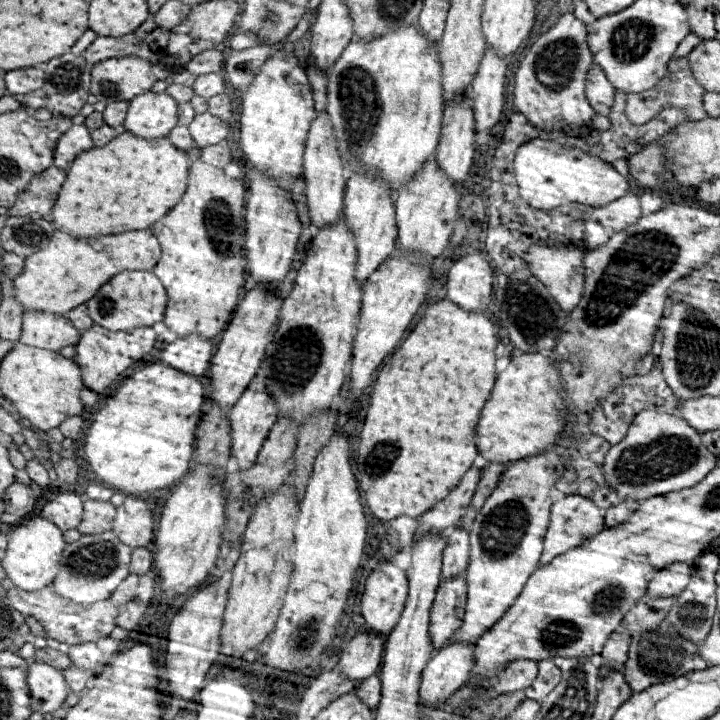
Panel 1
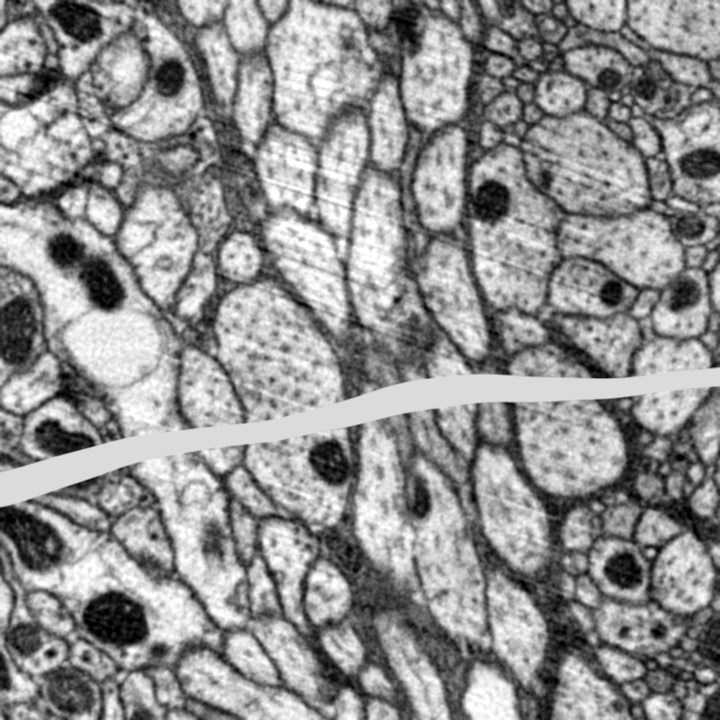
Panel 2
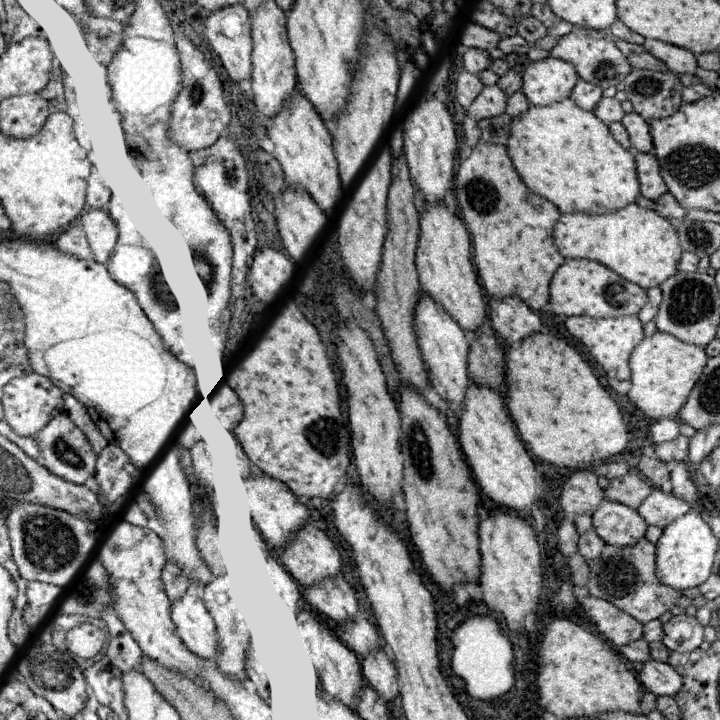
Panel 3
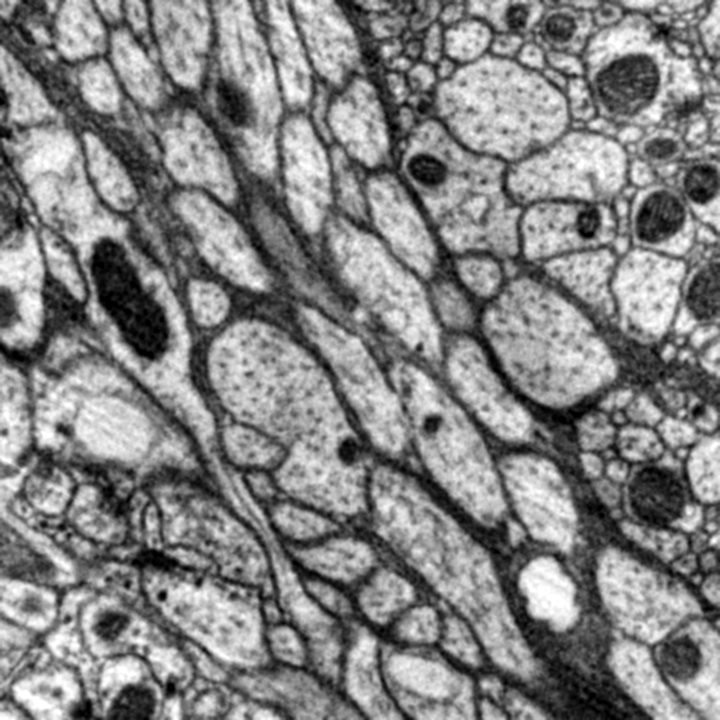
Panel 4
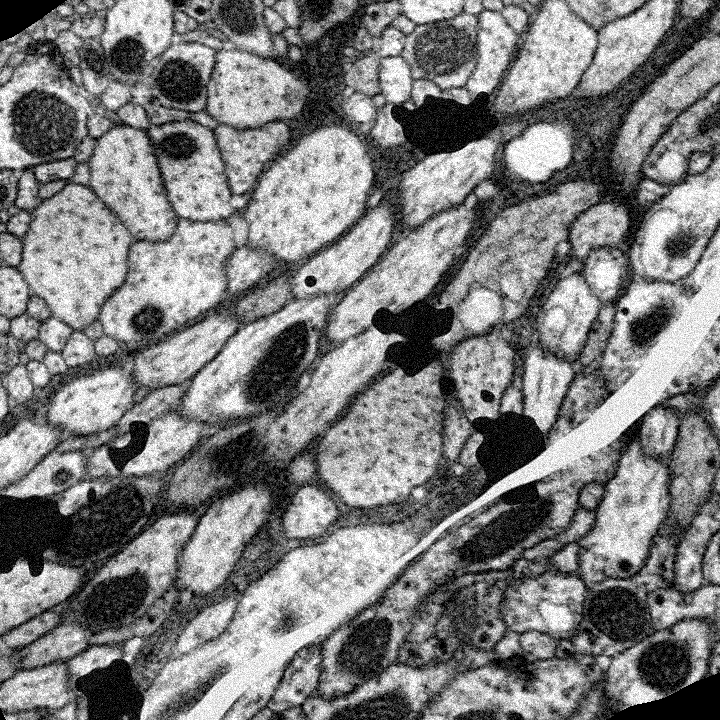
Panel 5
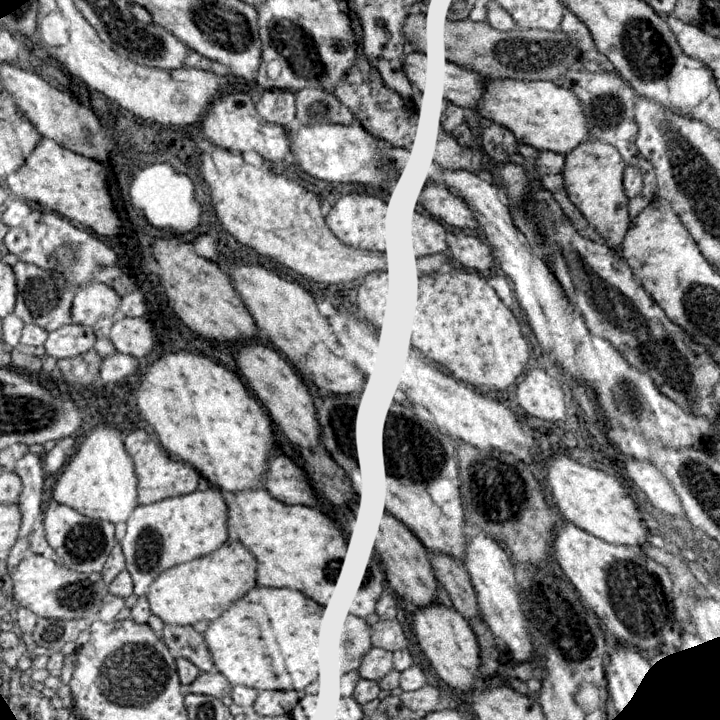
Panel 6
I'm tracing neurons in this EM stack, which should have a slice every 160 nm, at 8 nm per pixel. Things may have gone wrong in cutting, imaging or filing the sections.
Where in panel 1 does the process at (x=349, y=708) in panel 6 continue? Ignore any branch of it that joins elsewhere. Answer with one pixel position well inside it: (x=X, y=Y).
(x=153, y=115)

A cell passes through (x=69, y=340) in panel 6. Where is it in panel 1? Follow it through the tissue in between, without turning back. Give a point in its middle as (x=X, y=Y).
(x=89, y=569)

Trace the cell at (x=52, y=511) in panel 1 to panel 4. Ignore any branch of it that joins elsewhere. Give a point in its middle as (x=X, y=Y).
(x=675, y=434)

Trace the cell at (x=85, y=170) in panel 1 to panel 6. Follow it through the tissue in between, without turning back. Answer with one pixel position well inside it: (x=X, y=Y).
(x=277, y=639)

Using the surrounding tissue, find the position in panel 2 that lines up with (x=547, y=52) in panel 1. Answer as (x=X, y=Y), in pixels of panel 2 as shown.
(x=171, y=45)

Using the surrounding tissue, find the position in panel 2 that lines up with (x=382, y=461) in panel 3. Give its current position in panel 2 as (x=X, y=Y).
(x=379, y=485)

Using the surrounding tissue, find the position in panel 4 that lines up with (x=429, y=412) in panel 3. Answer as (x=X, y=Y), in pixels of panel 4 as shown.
(x=439, y=402)

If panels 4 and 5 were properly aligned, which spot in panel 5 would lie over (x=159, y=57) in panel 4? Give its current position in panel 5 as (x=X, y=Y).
(x=78, y=591)

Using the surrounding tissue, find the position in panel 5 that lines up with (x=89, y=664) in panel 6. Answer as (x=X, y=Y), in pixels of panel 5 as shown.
(x=56, y=83)

